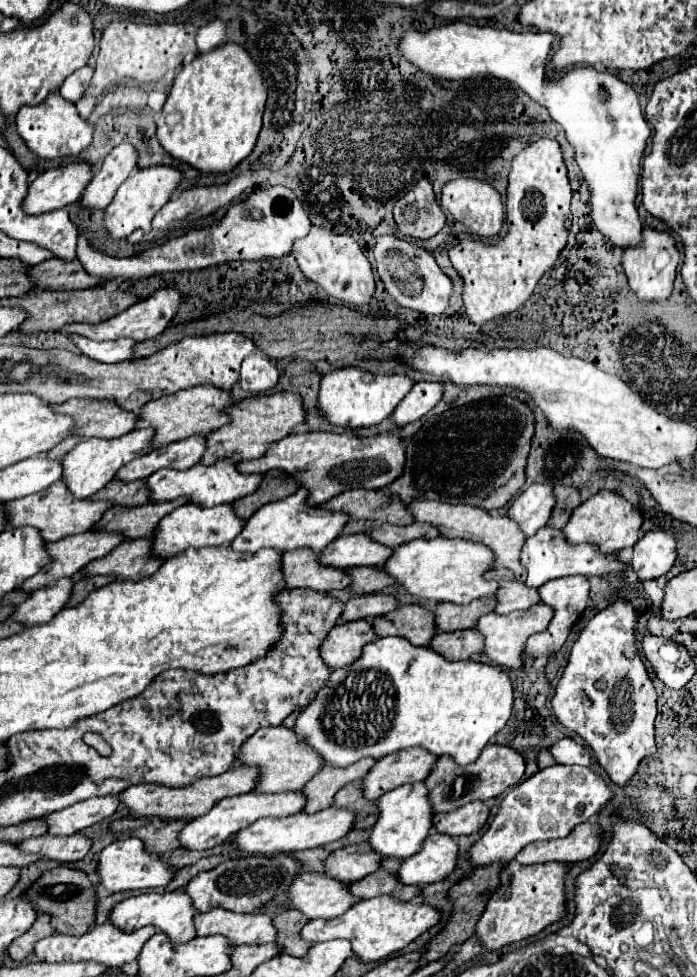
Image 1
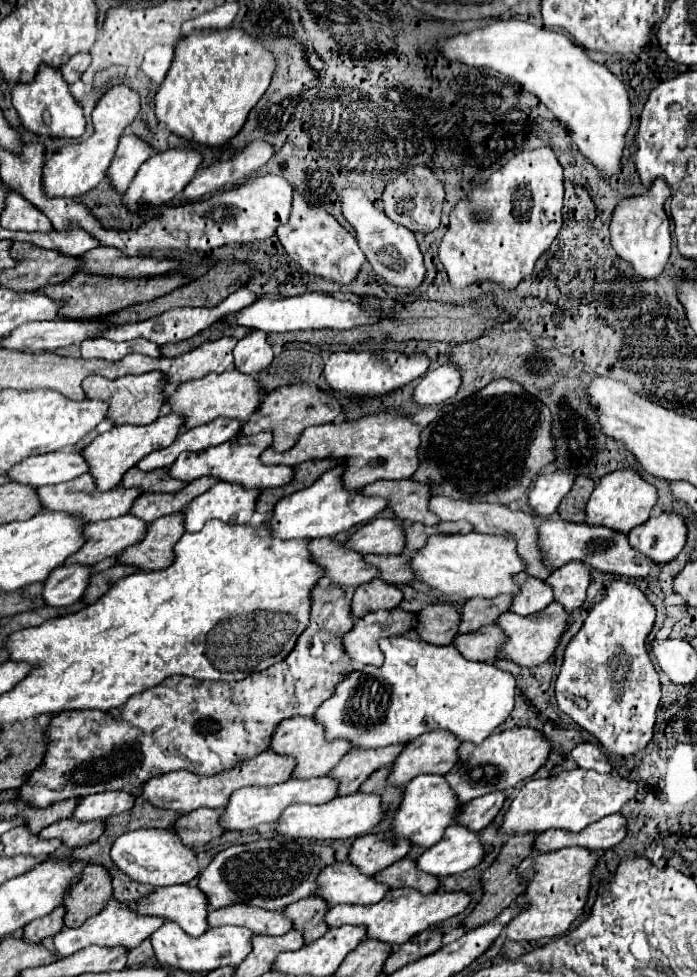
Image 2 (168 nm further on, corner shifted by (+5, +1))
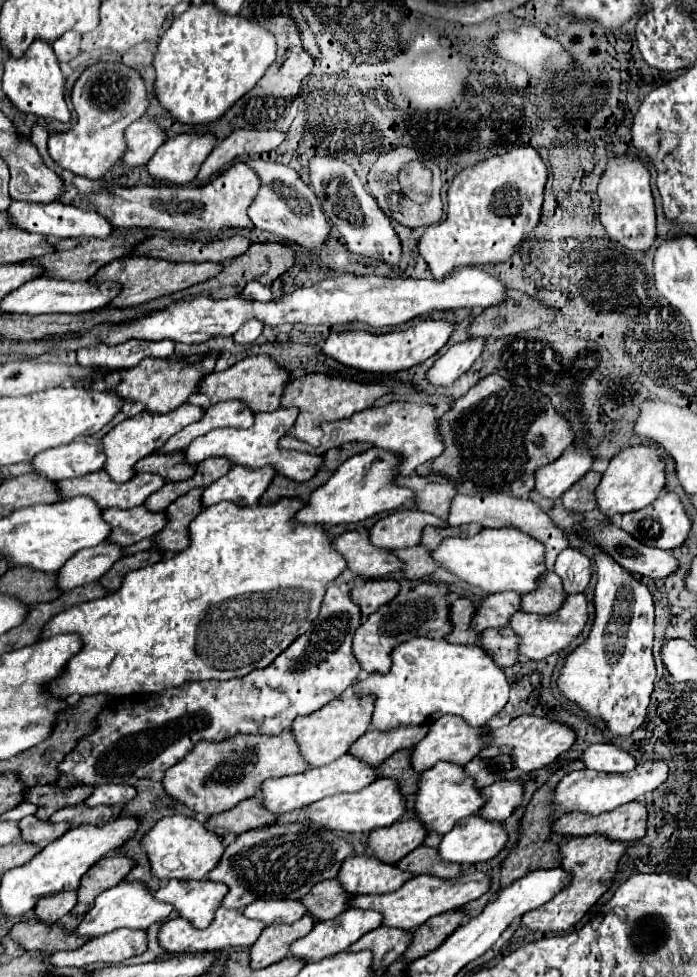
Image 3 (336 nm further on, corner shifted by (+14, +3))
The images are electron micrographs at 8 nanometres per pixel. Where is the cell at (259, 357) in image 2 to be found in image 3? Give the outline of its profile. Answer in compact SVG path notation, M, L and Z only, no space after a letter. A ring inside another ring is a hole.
M248 320L248 322L234 334L234 342L236 342L236 344L252 344L252 342L260 336L262 328L264 328L264 326L262 326L260 322Z

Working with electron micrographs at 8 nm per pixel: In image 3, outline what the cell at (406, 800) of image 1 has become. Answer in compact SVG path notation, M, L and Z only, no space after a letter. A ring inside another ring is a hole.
M438 762L434 768L420 774L414 814L416 814L416 820L420 824L424 824L424 828L428 832L446 834L448 830L452 830L452 826L460 818L476 814L482 808L482 804L484 804L484 800L482 800L478 788L474 788L474 780L470 776L466 776L462 766L456 766L450 762Z

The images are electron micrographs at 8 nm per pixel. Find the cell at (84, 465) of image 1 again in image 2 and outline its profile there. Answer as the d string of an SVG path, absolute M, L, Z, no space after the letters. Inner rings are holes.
M167 414L167 416L161 416L157 422L149 424L149 426L129 426L129 424L123 424L123 426L115 426L113 430L97 436L85 450L83 450L83 456L85 460L89 462L91 466L91 476L95 478L95 484L99 490L111 490L115 486L119 486L123 474L137 466L137 462L147 456L149 452L153 450L159 450L159 448L167 448L175 442L175 438L179 436L181 428L185 426L185 418L179 416L179 414Z

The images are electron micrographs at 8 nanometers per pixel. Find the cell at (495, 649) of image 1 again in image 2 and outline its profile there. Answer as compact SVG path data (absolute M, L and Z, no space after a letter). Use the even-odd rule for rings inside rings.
M559 602L549 604L549 608L541 610L535 616L517 616L515 612L505 612L505 616L501 616L501 620L497 622L501 626L501 630L507 632L507 636L509 636L509 640L503 648L503 654L507 656L507 660L511 660L519 666L543 664L545 660L549 660L555 654L559 638L569 626L569 616L571 616L571 612L567 612Z

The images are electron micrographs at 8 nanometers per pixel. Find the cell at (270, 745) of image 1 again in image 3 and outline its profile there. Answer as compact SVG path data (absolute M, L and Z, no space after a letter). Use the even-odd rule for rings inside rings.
M370 696L366 698L340 698L340 700L332 700L326 706L322 706L322 710L316 710L308 716L300 716L292 722L292 736L296 738L296 744L302 752L302 758L308 762L308 766L324 766L330 764L332 760L344 756L350 748L352 742L356 742L370 726L370 718L372 718L372 708L374 702Z

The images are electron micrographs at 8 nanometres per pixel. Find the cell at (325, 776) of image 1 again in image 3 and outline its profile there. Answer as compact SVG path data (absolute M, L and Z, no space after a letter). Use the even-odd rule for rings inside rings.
M404 726L386 732L370 728L350 746L348 754L360 758L362 762L368 762L368 766L378 766L396 750L416 746L426 736L426 732L428 726Z

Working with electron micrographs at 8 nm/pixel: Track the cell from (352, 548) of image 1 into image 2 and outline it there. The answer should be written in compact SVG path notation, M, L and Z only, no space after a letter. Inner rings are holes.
M375 518L345 544L361 554L401 554L405 548L405 524L397 518Z

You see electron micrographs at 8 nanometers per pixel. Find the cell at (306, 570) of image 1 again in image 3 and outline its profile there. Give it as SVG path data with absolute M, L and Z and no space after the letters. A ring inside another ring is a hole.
M344 532L332 538L332 546L342 554L348 570L352 570L356 576L380 578L402 568L400 560L390 550L374 548L364 532Z

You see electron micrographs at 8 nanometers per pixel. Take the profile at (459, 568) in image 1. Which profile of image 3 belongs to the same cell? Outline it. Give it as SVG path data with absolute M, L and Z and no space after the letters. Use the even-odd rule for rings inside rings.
M514 526L494 530L486 528L472 538L448 536L440 542L436 550L432 550L432 558L436 558L436 562L452 572L458 580L476 586L486 594L506 590L526 594L536 588L536 580L546 572L544 546Z

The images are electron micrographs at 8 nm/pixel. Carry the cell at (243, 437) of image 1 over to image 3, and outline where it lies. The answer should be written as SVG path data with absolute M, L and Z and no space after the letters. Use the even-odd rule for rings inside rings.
M306 374L300 378L292 378L286 384L284 394L280 398L280 408L298 408L300 410L292 430L288 430L288 436L304 440L312 446L318 446L322 440L322 430L318 426L322 422L334 422L340 418L348 418L354 412L366 410L368 406L372 406L376 400L380 400L388 392L390 390L384 384L360 384L360 382L342 380L342 378L328 378L324 374Z

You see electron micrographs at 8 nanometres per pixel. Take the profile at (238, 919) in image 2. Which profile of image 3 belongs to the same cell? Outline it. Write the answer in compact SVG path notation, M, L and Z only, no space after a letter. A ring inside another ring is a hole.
M256 900L244 908L244 916L268 924L290 924L304 916L304 906L296 900Z

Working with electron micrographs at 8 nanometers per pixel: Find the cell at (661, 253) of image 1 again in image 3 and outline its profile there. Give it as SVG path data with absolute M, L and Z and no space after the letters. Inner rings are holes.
M616 156L608 162L600 186L600 222L608 238L630 252L648 252L656 242L656 210L650 186L650 172L634 156Z

